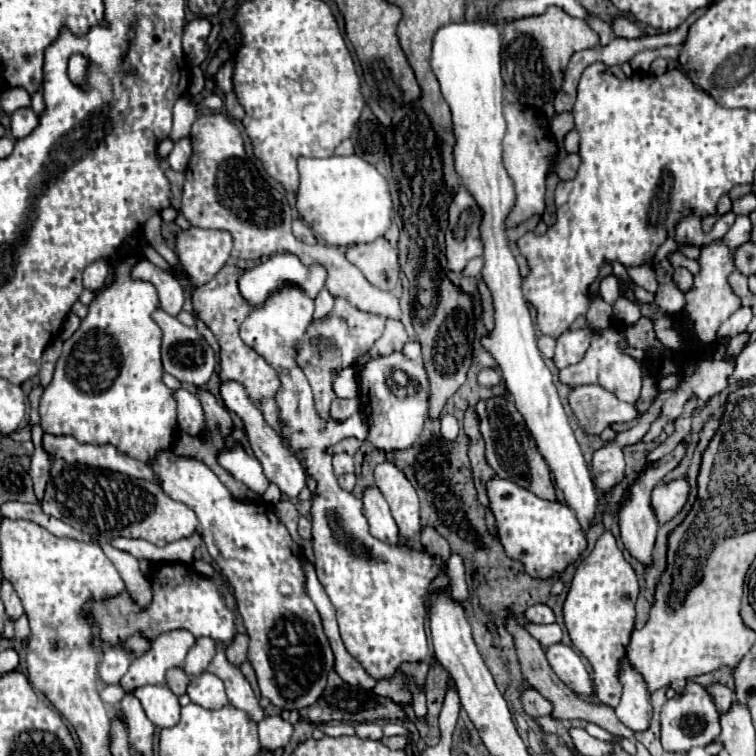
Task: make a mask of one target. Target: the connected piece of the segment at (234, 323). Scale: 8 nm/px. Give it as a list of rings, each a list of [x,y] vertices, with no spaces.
[[[226,265],[218,271],[218,275],[208,281],[206,285],[198,287],[192,295],[192,305],[194,305],[194,313],[200,321],[204,321],[204,325],[214,333],[218,345],[220,345],[220,379],[222,381],[238,381],[246,387],[248,395],[252,397],[252,401],[260,407],[260,411],[264,413],[264,419],[268,421],[270,427],[274,427],[276,431],[280,431],[280,423],[278,423],[278,409],[276,409],[276,401],[274,401],[274,393],[280,387],[278,375],[276,371],[248,345],[244,345],[244,341],[238,335],[238,327],[240,323],[248,317],[248,311],[252,311],[252,307],[240,297],[238,291],[238,277],[240,277],[242,269],[234,267],[234,265]]]

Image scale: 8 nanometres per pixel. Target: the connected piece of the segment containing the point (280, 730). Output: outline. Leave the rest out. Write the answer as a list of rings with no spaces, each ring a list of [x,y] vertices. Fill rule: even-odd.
[[[270,715],[258,723],[258,733],[260,733],[260,745],[264,749],[274,751],[278,747],[288,745],[292,737],[292,725],[284,721],[280,715]]]

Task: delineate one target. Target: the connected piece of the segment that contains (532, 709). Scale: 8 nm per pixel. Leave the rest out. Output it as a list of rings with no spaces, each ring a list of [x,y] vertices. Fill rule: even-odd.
[[[526,689],[522,693],[522,701],[524,701],[524,711],[532,717],[542,717],[552,713],[552,703],[548,703],[548,699],[544,699],[536,689]]]

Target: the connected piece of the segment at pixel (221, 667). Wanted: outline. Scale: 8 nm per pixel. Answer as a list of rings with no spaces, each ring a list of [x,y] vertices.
[[[224,645],[216,647],[216,655],[214,655],[212,663],[208,665],[208,671],[214,673],[214,675],[218,675],[224,681],[226,695],[228,695],[228,699],[230,699],[230,703],[234,707],[238,707],[242,711],[248,711],[248,715],[254,721],[260,721],[264,717],[264,709],[260,707],[258,697],[254,695],[250,683],[246,681],[246,677],[242,675],[242,671],[226,659]]]

